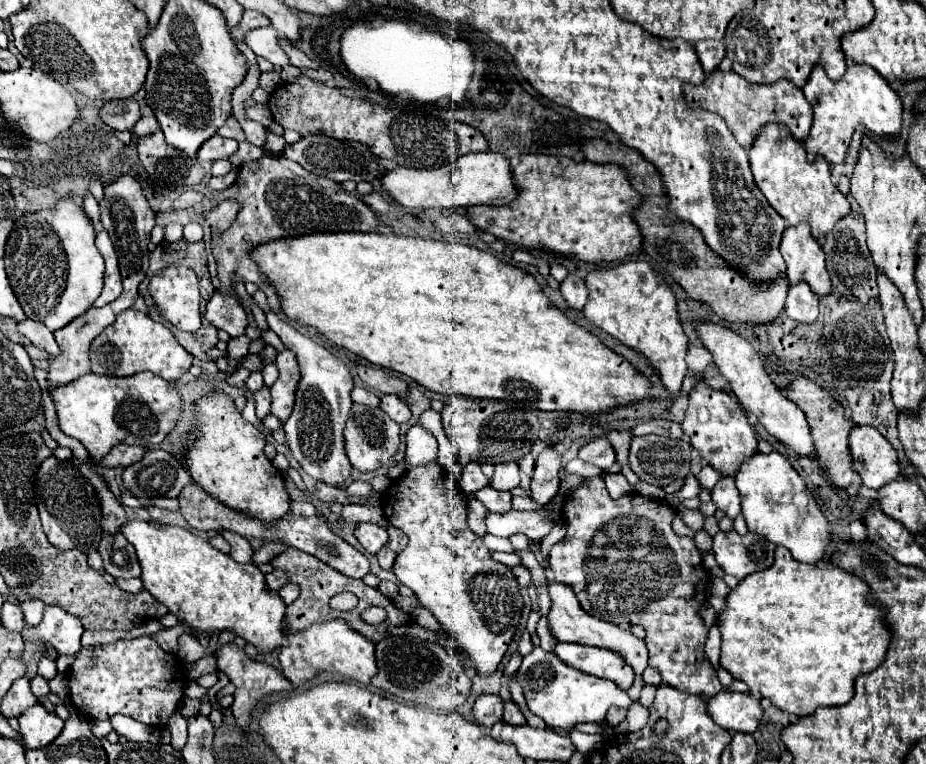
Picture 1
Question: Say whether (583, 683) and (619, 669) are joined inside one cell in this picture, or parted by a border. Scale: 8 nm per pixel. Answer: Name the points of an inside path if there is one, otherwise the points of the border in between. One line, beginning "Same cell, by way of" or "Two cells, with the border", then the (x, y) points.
Two cells, with the border (554, 652), (561, 660), (565, 661), (565, 664), (581, 669), (581, 672), (612, 680), (627, 691)

